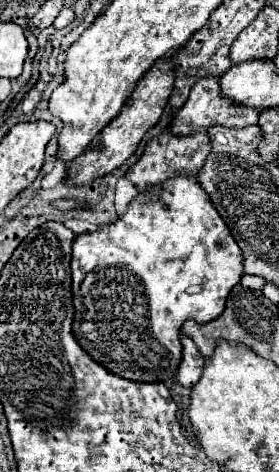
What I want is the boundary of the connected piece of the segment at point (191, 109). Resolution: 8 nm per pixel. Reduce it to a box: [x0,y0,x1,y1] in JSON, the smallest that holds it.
[171,75,261,135]

